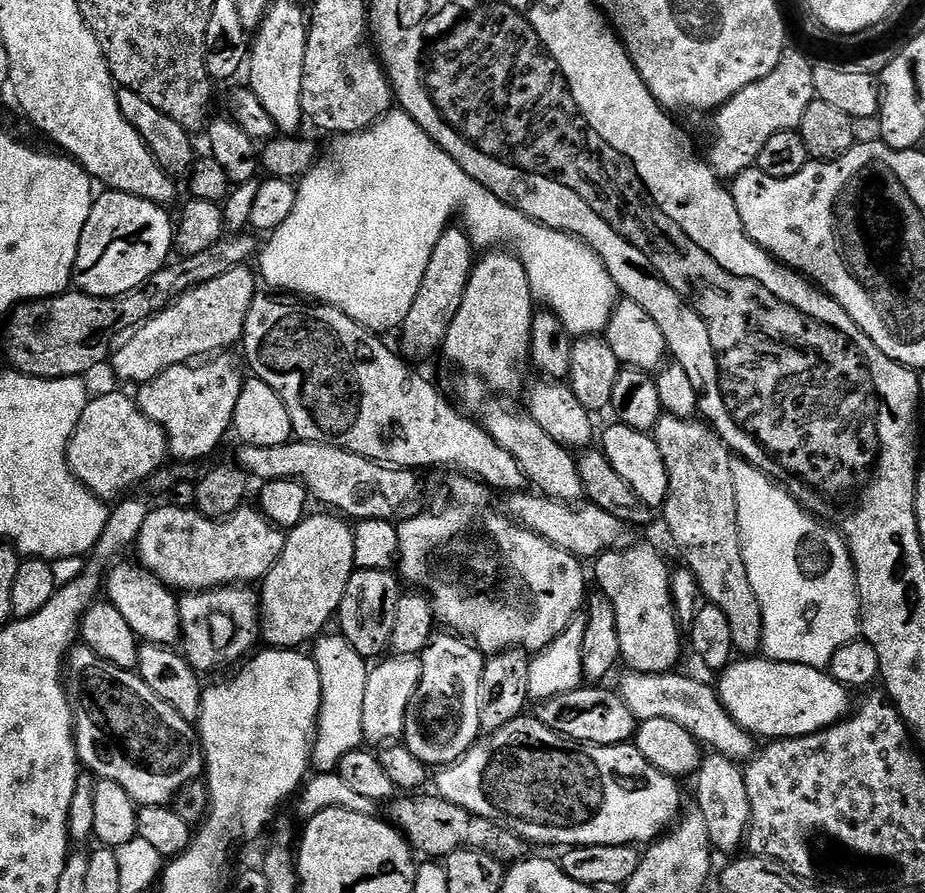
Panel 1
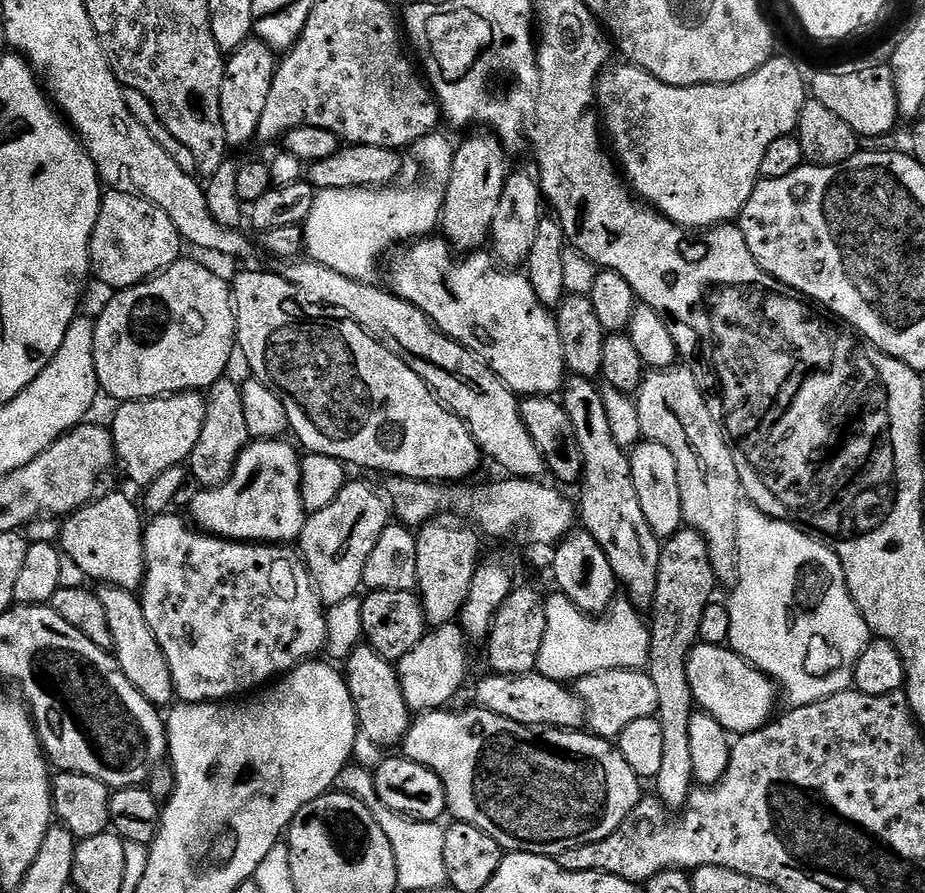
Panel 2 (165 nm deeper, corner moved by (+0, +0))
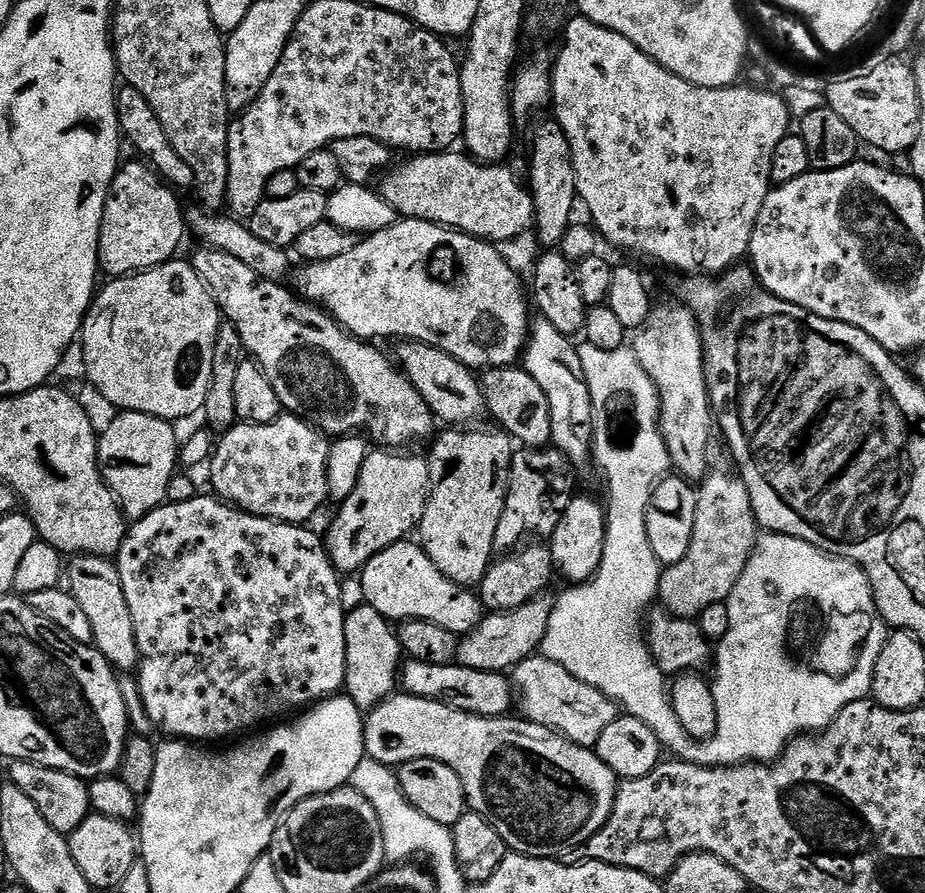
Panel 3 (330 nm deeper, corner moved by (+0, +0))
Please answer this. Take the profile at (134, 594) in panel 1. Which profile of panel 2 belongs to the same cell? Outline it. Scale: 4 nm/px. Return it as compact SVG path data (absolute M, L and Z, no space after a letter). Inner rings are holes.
M112 492L103 496L73 512L59 525L59 547L71 563L72 560L76 563L82 575L100 580L96 582L101 585L113 584L122 590L139 593L144 585L145 517L137 501L135 504L126 493Z

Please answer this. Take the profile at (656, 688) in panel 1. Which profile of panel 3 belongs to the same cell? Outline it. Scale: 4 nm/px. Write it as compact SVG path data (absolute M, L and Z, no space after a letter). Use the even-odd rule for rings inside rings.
M537 654L526 658L510 672L510 683L518 701L519 715L531 724L546 726L551 732L566 737L583 748L595 749L602 730L618 715L618 705L605 692L574 678L566 666L558 666L550 658Z

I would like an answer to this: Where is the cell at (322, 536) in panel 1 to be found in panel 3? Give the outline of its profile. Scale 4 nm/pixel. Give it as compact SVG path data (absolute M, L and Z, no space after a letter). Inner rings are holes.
M396 450L369 451L362 475L358 477L358 486L354 486L354 494L339 501L337 508L340 509L326 535L326 551L337 572L359 573L374 554L386 550L386 546L394 546L394 542L411 537L419 529L432 487L432 470L423 455L400 455L404 454Z

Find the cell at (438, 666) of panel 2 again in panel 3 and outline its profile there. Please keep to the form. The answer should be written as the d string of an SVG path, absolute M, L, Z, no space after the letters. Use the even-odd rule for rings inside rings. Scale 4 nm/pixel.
M551 595L535 596L526 606L513 612L493 612L457 643L455 659L463 668L479 672L503 672L540 652L540 643L546 638L546 626L550 626L550 614L554 600Z

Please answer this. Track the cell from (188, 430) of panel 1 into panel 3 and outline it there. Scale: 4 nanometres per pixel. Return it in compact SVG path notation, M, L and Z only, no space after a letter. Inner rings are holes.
M121 411L109 422L108 429L99 433L100 472L120 503L125 521L140 520L167 501L170 482L178 475L181 445L172 428L169 421L157 416Z

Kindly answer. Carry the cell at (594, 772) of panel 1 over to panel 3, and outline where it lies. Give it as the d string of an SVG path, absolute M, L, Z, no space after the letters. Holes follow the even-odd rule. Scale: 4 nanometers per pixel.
M393 694L367 713L364 721L364 750L367 759L389 766L430 758L450 766L462 780L468 808L478 813L502 838L509 853L551 860L570 854L582 846L610 818L616 801L618 778L591 748L570 742L546 726L531 724L523 718L475 716L458 712L437 700L407 694Z

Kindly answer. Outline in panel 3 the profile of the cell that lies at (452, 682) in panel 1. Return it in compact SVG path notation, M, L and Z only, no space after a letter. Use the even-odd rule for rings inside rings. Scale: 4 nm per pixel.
M521 447L512 458L502 518L498 518L498 530L494 530L495 551L507 554L521 547L529 538L551 537L558 522L562 522L562 514L566 514L566 506L570 506L572 497L577 495L575 475L572 463L555 447Z

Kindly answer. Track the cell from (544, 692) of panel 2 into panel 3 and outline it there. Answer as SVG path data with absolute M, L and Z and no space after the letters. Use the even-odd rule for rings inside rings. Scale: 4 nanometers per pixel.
M409 659L402 668L402 688L409 696L437 700L458 712L469 712L475 716L502 716L514 708L514 689L509 677L503 672L479 672L463 668L459 662L431 664Z

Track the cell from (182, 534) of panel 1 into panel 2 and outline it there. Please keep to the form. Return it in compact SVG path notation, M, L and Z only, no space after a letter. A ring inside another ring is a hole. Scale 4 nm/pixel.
M287 439L257 440L242 450L234 466L234 474L222 486L202 490L190 502L187 511L190 520L199 531L209 536L221 536L223 540L241 540L243 544L279 544L291 545L299 541L304 528L306 513L300 493L301 453L287 444Z

